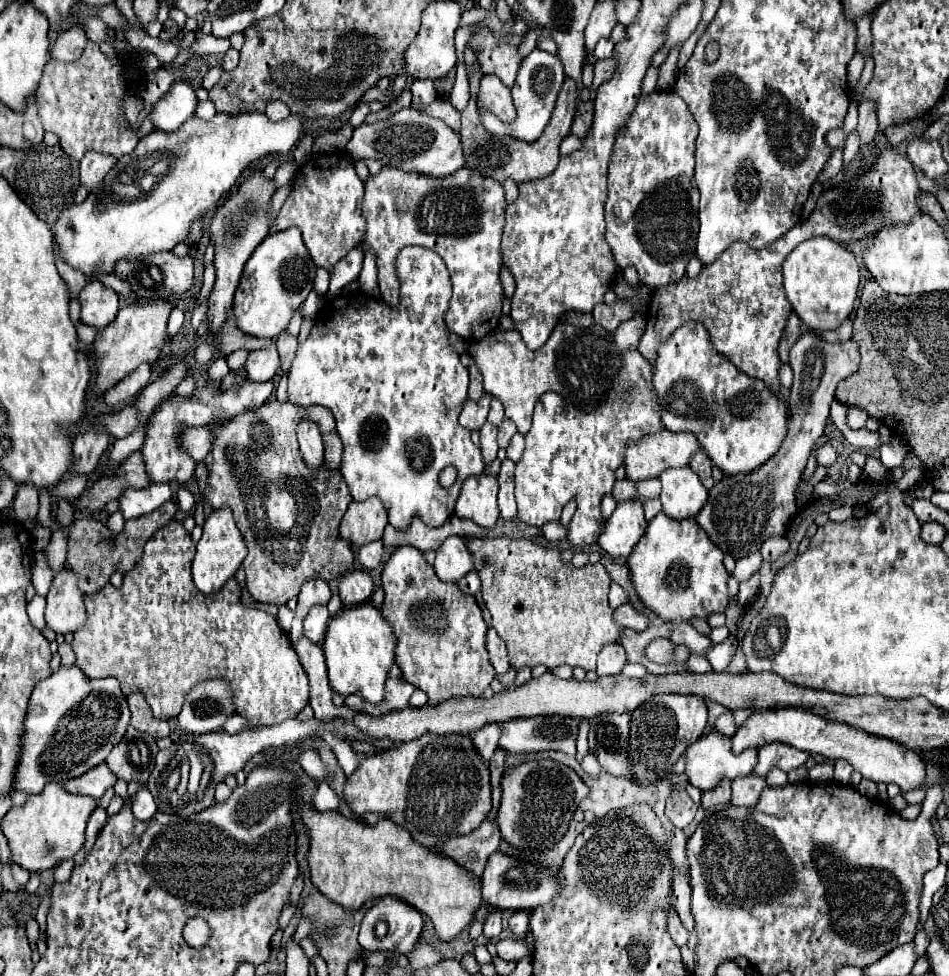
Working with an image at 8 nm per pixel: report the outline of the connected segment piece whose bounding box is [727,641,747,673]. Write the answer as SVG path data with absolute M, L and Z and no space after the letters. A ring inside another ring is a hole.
M739 641L739 651L735 653L735 657L733 657L731 665L727 667L727 671L729 671L729 673L743 673L743 671L747 671L745 655L743 655L743 651L741 651L741 641Z

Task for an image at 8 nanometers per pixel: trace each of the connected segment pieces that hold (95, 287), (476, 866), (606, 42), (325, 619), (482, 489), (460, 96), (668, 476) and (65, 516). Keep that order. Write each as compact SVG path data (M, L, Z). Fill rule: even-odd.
M87 281L87 285L79 293L79 303L81 303L81 323L97 329L109 325L119 311L117 293L99 281Z
M483 821L479 829L471 831L469 835L451 837L445 843L437 843L433 851L453 859L465 871L475 875L475 879L479 879L489 855L499 849L499 843L501 843L501 835L499 835L497 823Z
M599 39L595 47L595 57L597 59L609 59L613 53L613 41L611 39Z
M317 605L313 607L307 617L303 619L303 635L311 641L311 643L319 643L323 641L325 637L325 631L327 631L327 625L329 625L329 611L325 605Z
M481 473L469 477L455 503L455 515L461 519L475 521L481 527L491 529L499 519L497 507L497 477Z
M461 63L457 67L457 79L455 79L455 85L453 85L453 91L451 91L451 99L457 101L457 103L463 103L469 99L469 81L467 81L467 75L465 75L465 63Z
M691 467L663 471L659 479L663 483L663 491L661 491L663 511L669 517L689 519L703 509L707 501L707 489L691 471Z
M61 501L59 503L59 509L57 509L57 519L63 527L69 527L71 521L73 521L73 511L71 511L71 503L69 501Z

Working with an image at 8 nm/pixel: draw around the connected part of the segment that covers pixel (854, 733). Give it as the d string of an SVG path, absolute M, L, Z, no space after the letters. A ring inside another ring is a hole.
M775 707L775 709L765 709L765 711L753 711L733 735L733 751L741 753L749 747L763 747L775 741L793 745L801 751L819 753L831 761L845 759L865 779L871 779L877 783L895 783L901 787L901 791L923 787L925 763L921 761L917 751L905 749L903 745L891 739L877 737L861 729L853 729L851 725L845 725L845 723L821 719L819 715L811 711L795 709L795 707L779 707L779 709Z

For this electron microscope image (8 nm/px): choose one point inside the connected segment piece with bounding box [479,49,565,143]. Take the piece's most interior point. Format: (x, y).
(535, 91)

